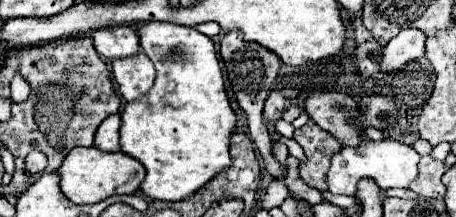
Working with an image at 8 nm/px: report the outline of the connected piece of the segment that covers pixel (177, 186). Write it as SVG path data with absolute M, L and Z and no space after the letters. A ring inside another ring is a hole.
M153 21L139 29L139 39L143 53L155 63L157 77L149 95L145 95L145 99L127 103L121 115L121 151L145 165L147 177L141 183L141 191L147 197L157 201L181 201L197 193L215 175L231 167L229 145L231 135L237 129L237 113L231 109L217 51L207 35L185 25Z

